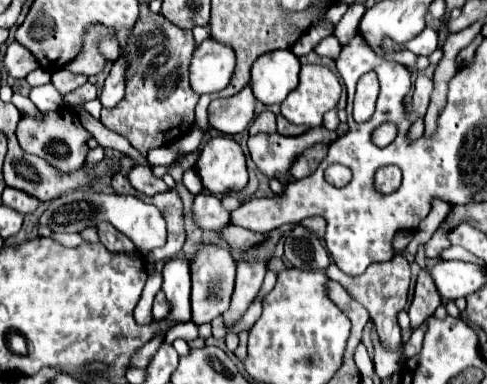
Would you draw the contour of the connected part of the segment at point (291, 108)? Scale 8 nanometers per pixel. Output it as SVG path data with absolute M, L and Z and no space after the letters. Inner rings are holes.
M303 65L299 85L281 103L281 115L307 127L319 127L325 111L333 109L341 95L341 83L333 71L323 65Z

